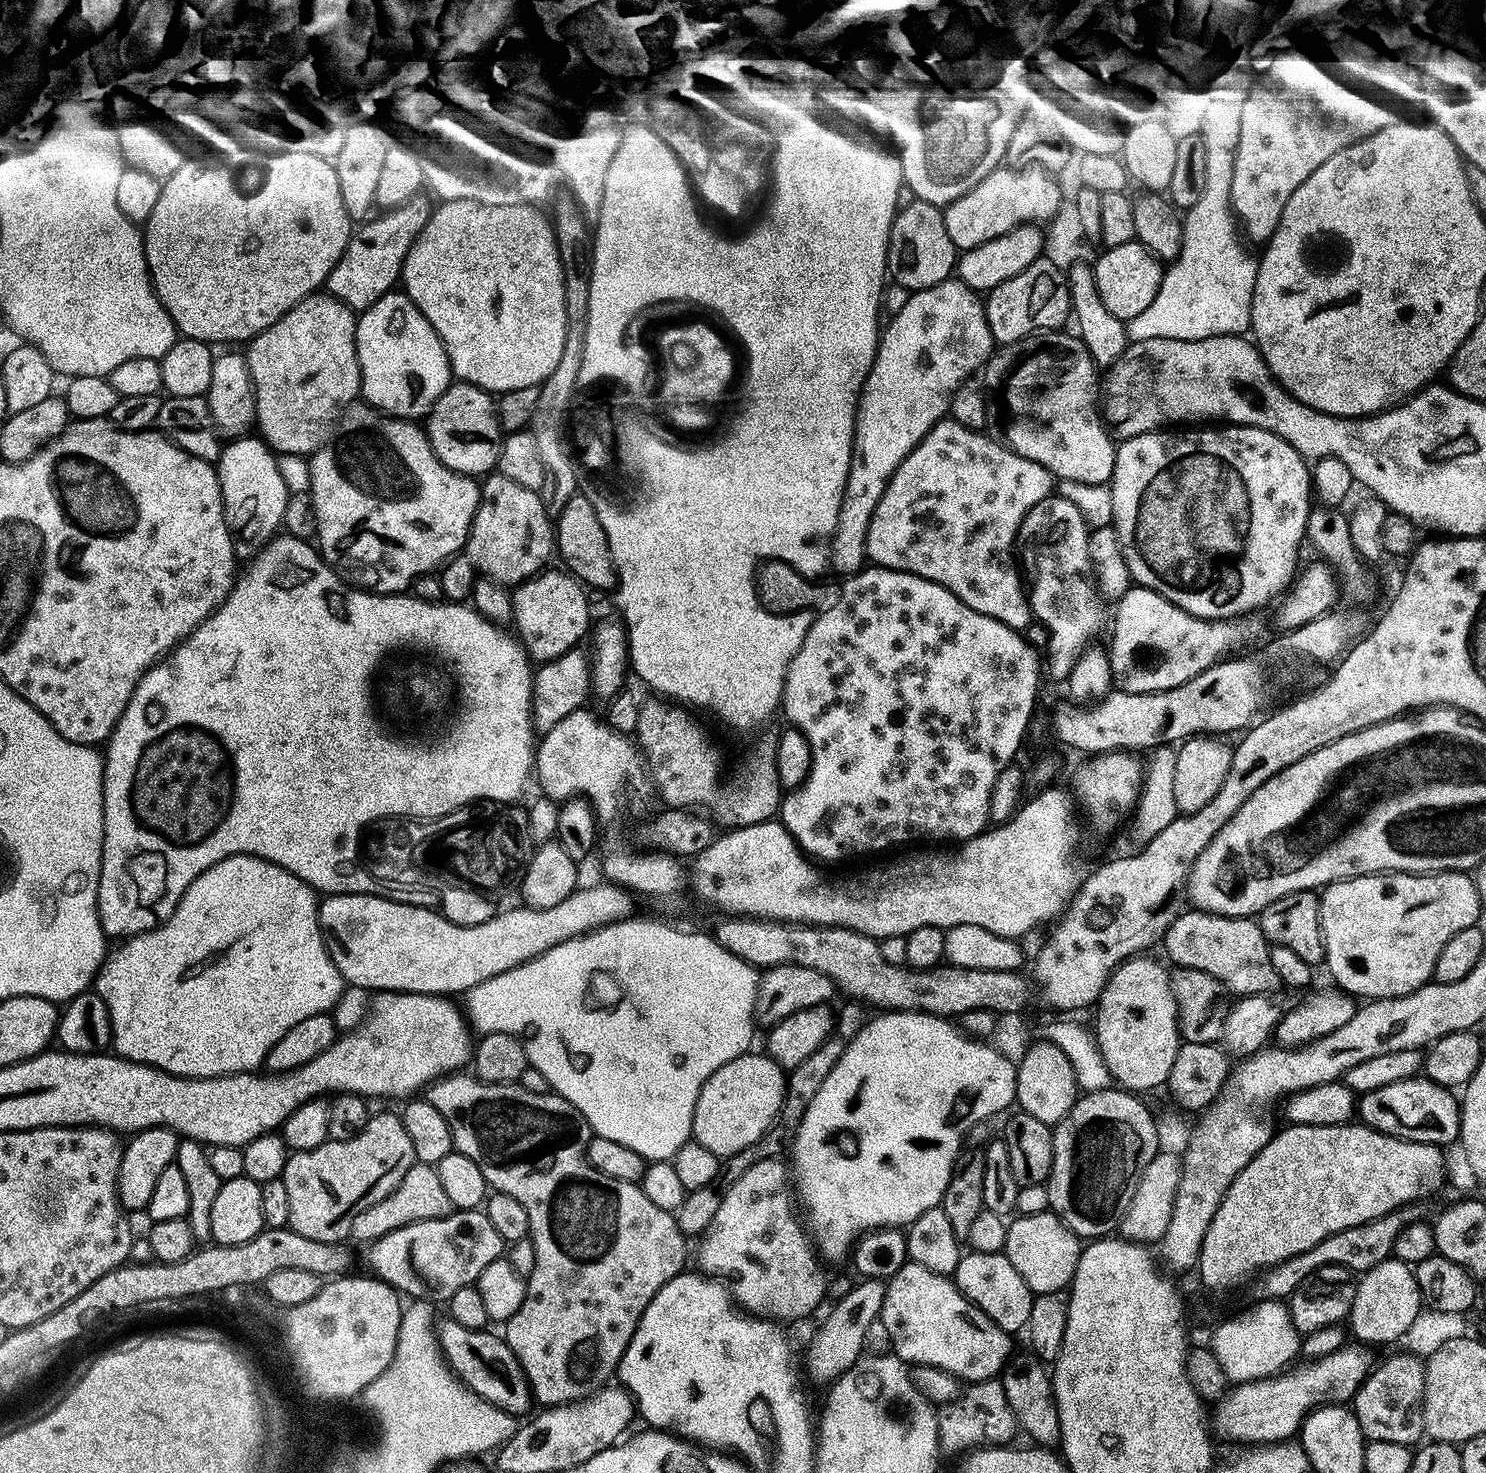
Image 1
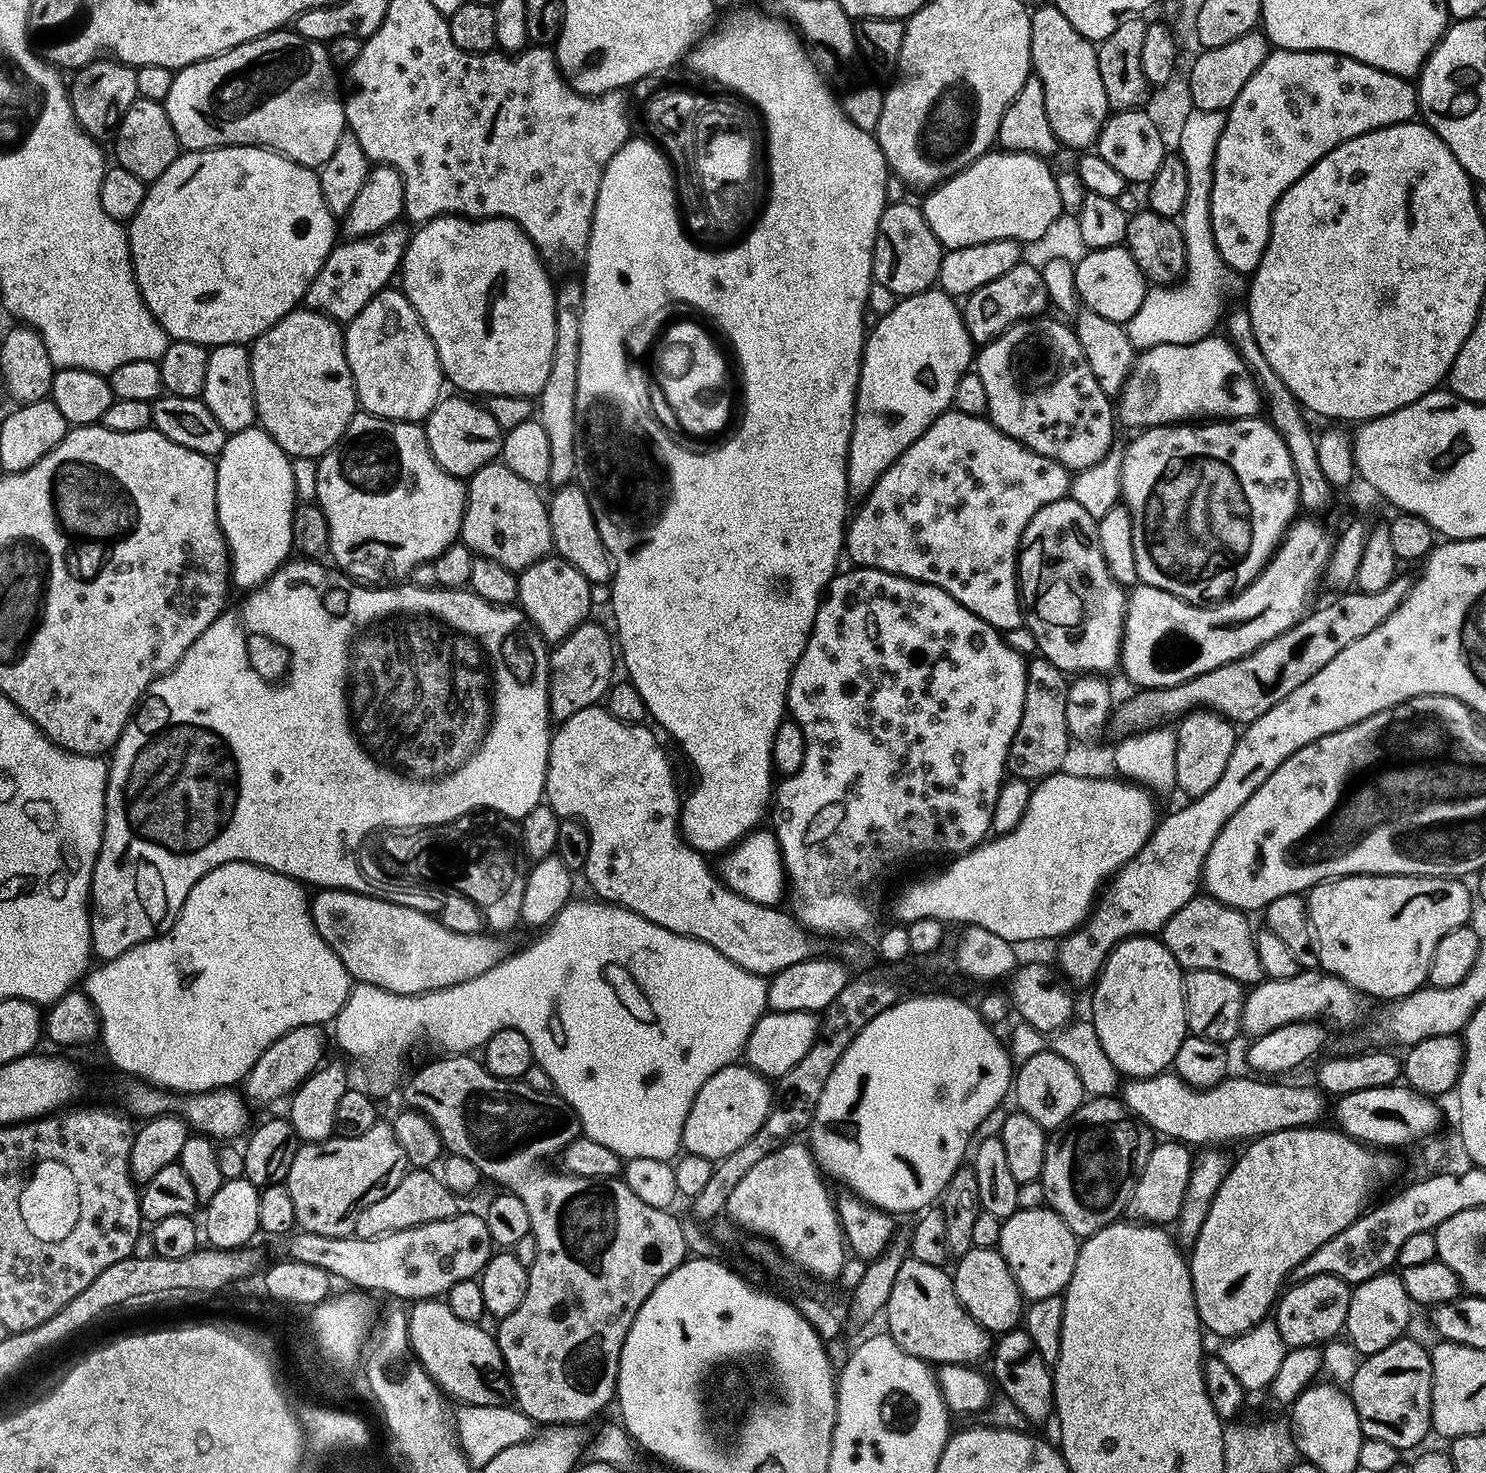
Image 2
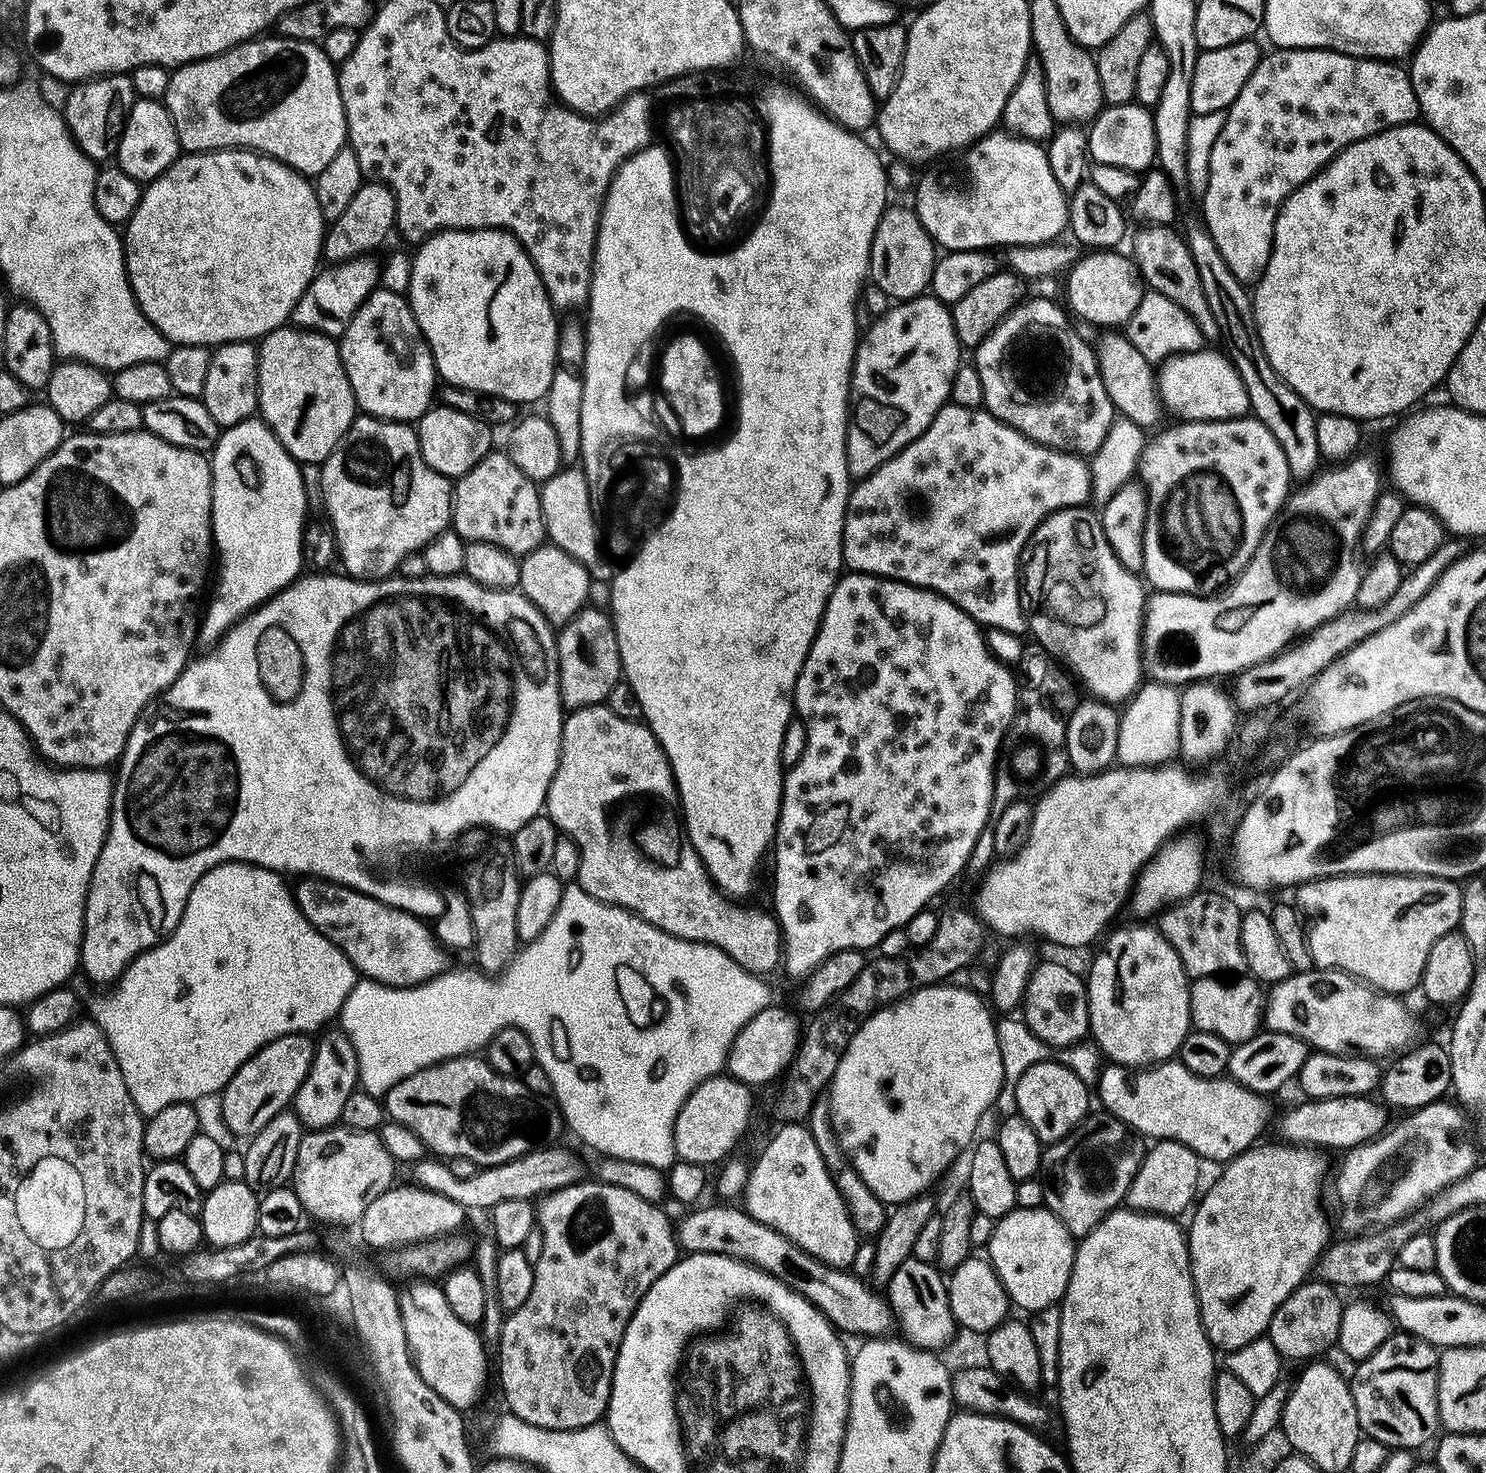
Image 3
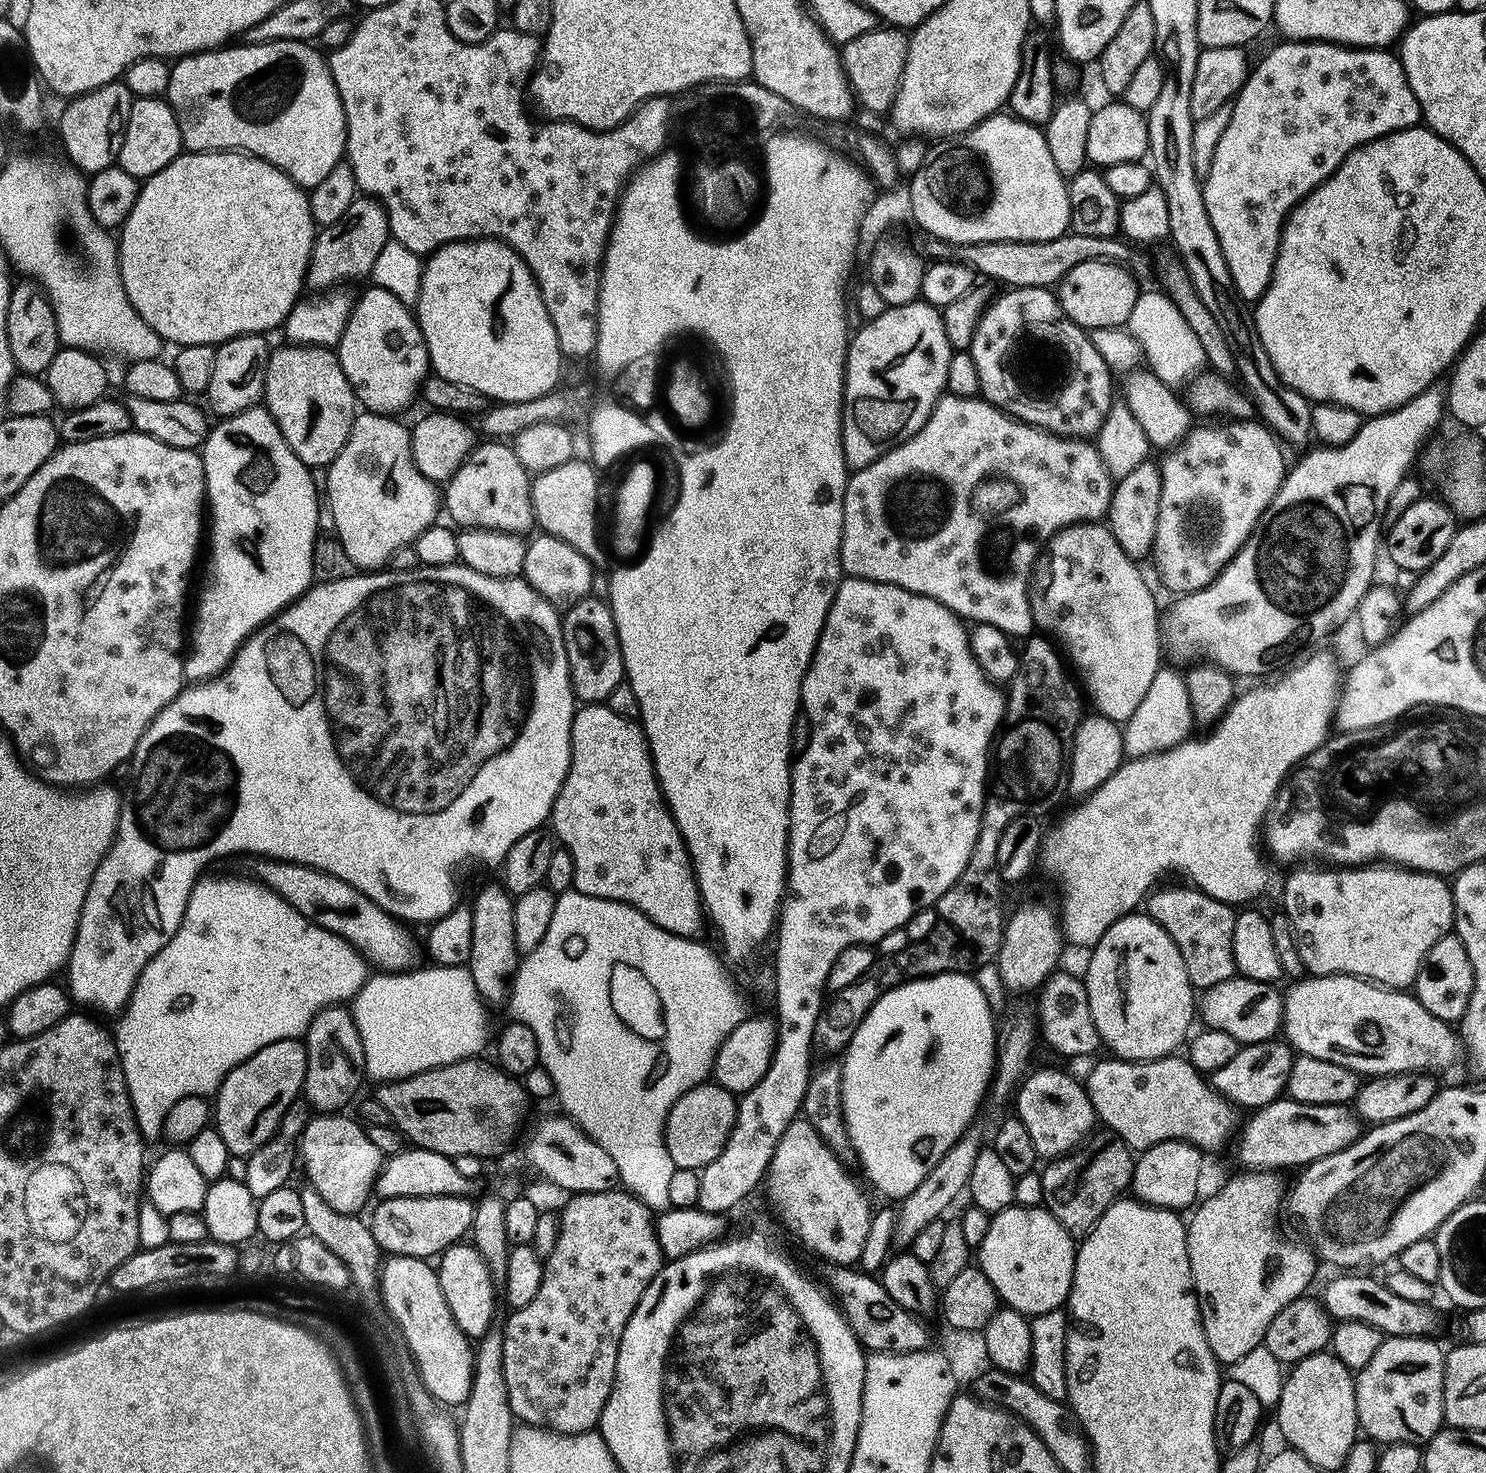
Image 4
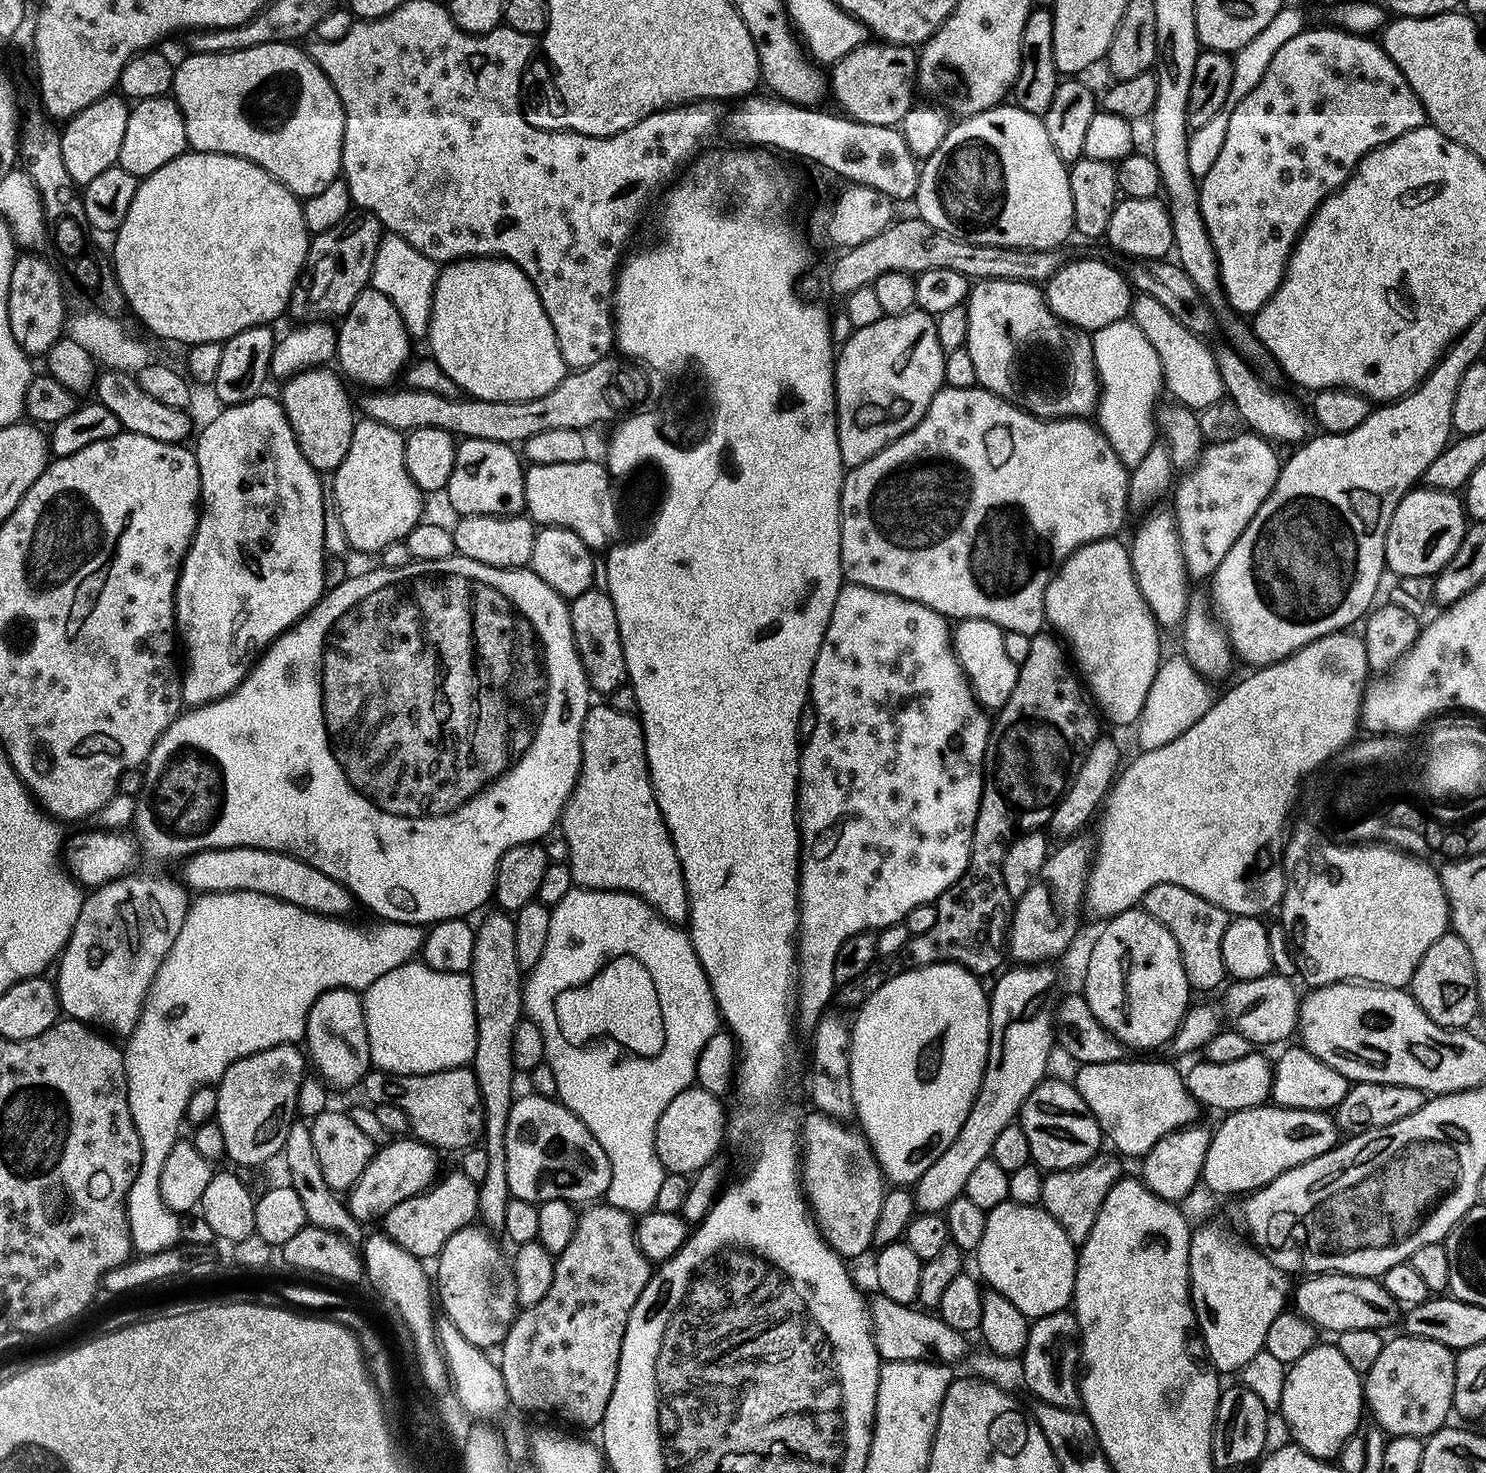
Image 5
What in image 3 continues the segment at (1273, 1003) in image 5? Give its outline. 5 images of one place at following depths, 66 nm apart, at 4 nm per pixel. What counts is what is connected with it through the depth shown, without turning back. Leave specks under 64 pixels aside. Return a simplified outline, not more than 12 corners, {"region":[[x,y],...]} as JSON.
{"region":[[1247,974],[1188,985],[1197,1032],[1230,1046],[1261,1031],[1266,992]]}

